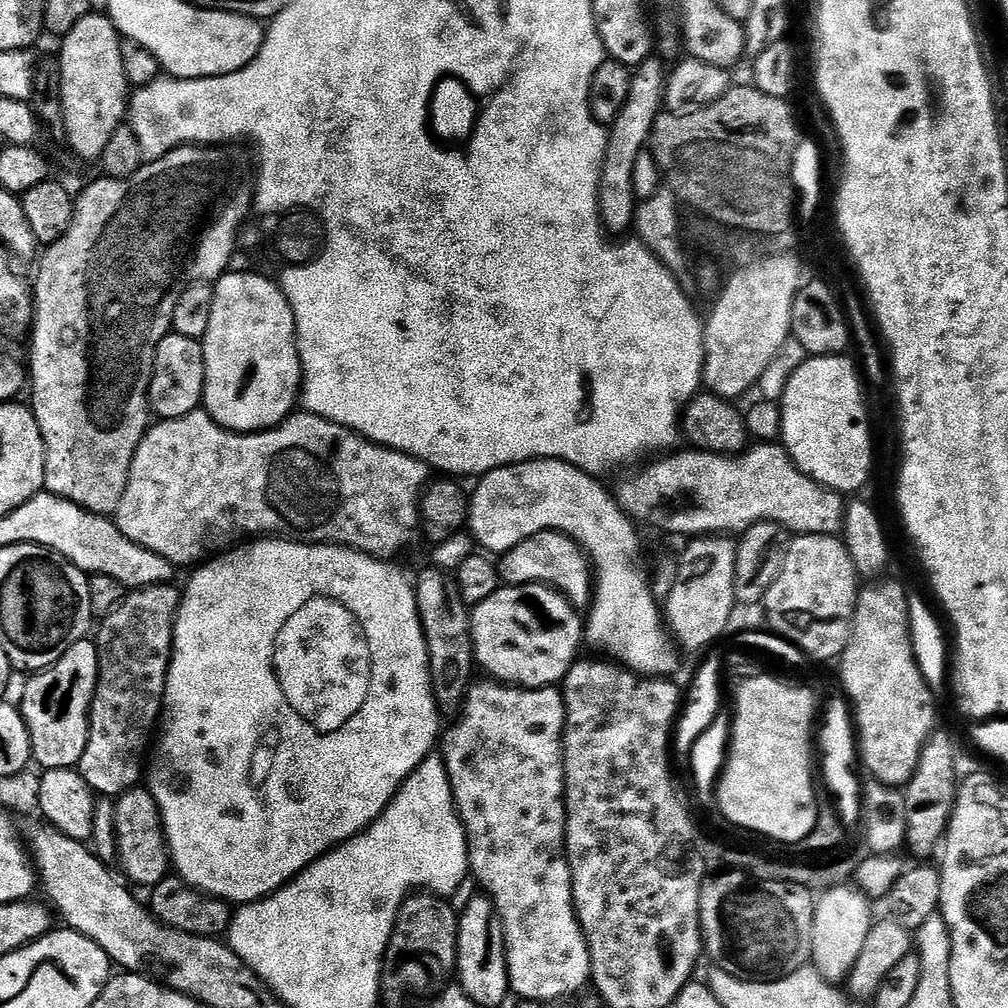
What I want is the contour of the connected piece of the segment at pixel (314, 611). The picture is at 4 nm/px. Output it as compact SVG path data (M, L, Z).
M256 538L256 539L253 539L253 540L252 540L252 541L251 541L251 542L248 542L248 543L245 543L245 544L248 544L248 545L246 545L246 546L245 546L245 548L239 548L239 547L240 547L240 546L236 546L236 547L233 547L233 548L232 548L232 549L231 549L231 550L229 550L229 551L227 551L227 552L225 552L225 553L223 553L223 554L220 554L220 555L217 555L217 556L216 556L216 557L215 557L215 558L212 558L212 559L209 559L209 560L208 560L208 561L207 561L207 562L204 562L204 563L201 563L201 564L200 564L200 565L199 565L199 567L197 567L197 568L196 568L196 569L195 569L195 571L193 571L193 572L196 572L196 571L197 571L197 572L196 572L196 573L194 573L194 574L193 574L193 576L192 576L192 582L191 582L191 583L190 583L190 584L189 584L189 586L188 586L188 592L187 592L187 588L186 588L186 591L185 591L185 592L184 592L184 593L183 593L183 596L182 596L182 603L181 603L181 605L180 605L180 615L179 615L179 616L178 616L178 617L177 617L177 622L176 622L176 647L175 647L175 649L174 649L174 651L173 651L173 654L172 654L172 671L171 671L171 673L170 673L170 691L169 691L169 692L168 692L168 693L167 693L167 696L166 696L166 704L167 704L167 707L168 707L168 708L169 708L169 709L170 709L170 712L171 712L171 708L172 708L172 725L170 725L170 726L169 726L169 728L168 728L168 729L166 729L166 730L165 730L165 732L164 732L164 737L162 737L162 736L163 736L163 732L162 732L162 735L161 735L161 736L160 736L160 737L159 737L159 740L158 740L158 748L159 748L159 744L160 744L160 757L158 757L158 758L157 758L157 760L156 760L156 773L154 773L154 774L153 774L153 776L152 776L152 773L151 773L151 775L149 775L149 776L148 776L148 777L147 777L147 780L146 780L146 784L147 784L147 787L148 787L148 788L149 788L149 789L150 789L150 791L151 791L151 793L152 793L152 797L154 797L154 799L156 799L156 804L157 804L157 805L159 805L159 807L160 807L160 815L161 815L161 819L162 819L162 823L163 823L163 826L164 826L164 832L165 832L165 835L166 835L166 843L167 843L167 846L168 846L168 851L169 851L169 853L170 853L170 860L171 860L171 863L172 863L172 864L173 864L173 865L174 865L174 868L175 868L175 871L176 871L176 868L177 868L177 870L178 870L178 871L180 871L180 873L178 873L178 876L179 876L179 879L180 879L180 880L181 880L181 881L183 881L183 883L185 883L185 884L187 884L187 885L189 885L189 886L191 886L191 887L193 887L193 888L198 888L198 889L200 889L200 891L201 891L201 892L203 892L203 893L205 893L205 894L207 894L207 895L210 895L210 896L217 896L217 898L218 898L218 899L219 899L219 900L227 900L227 901L228 901L228 903L229 903L229 904L231 904L231 905L233 905L233 906L247 906L247 905L250 905L250 904L254 904L254 903L257 903L257 902L259 902L259 901L261 901L261 900L263 900L263 899L265 899L265 898L267 898L267 897L269 897L269 896L271 896L271 895L273 895L273 894L275 894L275 893L277 893L277 892L279 892L279 891L280 891L280 890L281 890L281 889L282 889L282 888L284 888L284 886L285 886L285 885L287 885L287 884L291 884L291 883L292 883L292 881L293 881L293 880L295 880L295 879L296 879L296 877L297 877L297 876L299 876L299 875L300 875L300 873L301 873L301 872L304 872L304 871L306 871L306 870L307 870L307 868L309 868L309 866L310 866L310 865L311 865L311 864L313 864L313 863L315 863L315 861L316 861L316 860L319 860L319 859L320 859L320 857L321 857L321 856L326 856L326 855L328 855L328 853L329 853L329 852L331 852L331 851L333 851L333 850L335 850L335 849L337 849L337 848L339 848L339 847L340 847L340 845L341 845L341 844L347 844L347 843L348 843L348 841L350 841L350 840L354 840L354 839L356 839L356 837L357 837L357 836L359 836L359 835L360 835L360 833L361 833L361 832L366 832L366 831L368 831L368 829L369 829L369 828L371 828L371 827L372 827L372 825L373 825L373 824L375 824L375 823L376 823L376 822L377 822L377 821L378 821L378 820L379 820L379 819L380 819L380 817L381 817L381 816L383 816L383 815L384 815L384 813L385 813L385 812L387 812L387 810L388 810L388 805L389 805L389 804L391 804L391 803L392 803L392 801L393 801L393 800L395 800L395 799L396 799L396 793L397 793L397 792L399 792L399 791L400 791L400 789L401 789L401 788L403 788L403 786L404 786L404 783L405 783L405 781L406 781L406 780L407 780L407 779L408 779L408 777L409 777L409 776L411 776L411 775L412 775L412 773L413 773L413 772L415 772L415 771L416 771L416 769L417 769L417 768L419 768L419 767L420 767L420 765L421 765L421 764L423 764L423 763L424 763L424 761L425 761L425 760L427 760L427 759L429 759L429 757L431 757L431 756L432 756L432 755L433 755L433 752L432 752L432 747L434 747L434 746L435 746L435 744L436 744L436 739L438 739L438 740L437 740L437 744L438 744L438 741L439 741L439 740L440 740L440 739L441 739L441 736L440 736L440 715L442 715L442 709L441 709L441 707L440 707L440 705L439 705L439 703L438 703L438 701L437 701L437 699L436 699L436 693L435 693L435 691L434 691L434 677L433 677L433 675L432 675L432 656L431 656L431 655L430 655L430 654L429 654L429 653L428 653L428 637L427 637L427 636L426 636L426 635L425 635L425 633L424 633L424 623L423 623L423 621L421 621L421 620L420 620L420 608L419 608L419 607L418 607L418 605L416 605L416 589L415 589L415 587L414 587L414 584L413 584L413 581L412 581L412 580L411 580L411 579L410 579L410 580L409 580L409 581L408 581L408 580L407 580L407 578L406 578L406 577L404 577L404 572L403 572L403 570L402 570L402 569L400 569L400 568L395 568L395 566L394 566L394 565L395 565L395 563L392 563L392 562L389 562L389 561L387 561L387 560L381 560L381 559L379 559L379 558L377 558L377 557L375 557L375 556L368 556L368 555L367 555L367 554L366 554L366 553L364 553L364 552L360 552L360 551L358 551L358 550L357 550L357 548L343 548L343 547L342 547L342 546L341 546L341 544L310 544L310 543L307 543L307 542L293 542L293 541L292 541L292 540L291 540L291 539L288 539L288 538Z

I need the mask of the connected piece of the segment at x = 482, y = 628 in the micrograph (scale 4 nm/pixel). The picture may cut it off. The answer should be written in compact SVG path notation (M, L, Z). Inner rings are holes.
M521 584L501 586L486 602L471 609L472 645L474 660L485 668L487 675L501 684L517 688L551 688L559 685L576 663L580 652L580 640L585 639L586 624L579 616L577 605L571 604L563 594L547 584Z

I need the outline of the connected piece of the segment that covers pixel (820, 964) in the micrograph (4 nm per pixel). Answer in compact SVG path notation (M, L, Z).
M856 886L829 888L821 896L824 897L819 897L816 905L812 960L816 971L821 972L826 979L844 982L858 962L858 954L862 954L862 946L866 946L866 938L872 930L872 904L869 897Z

